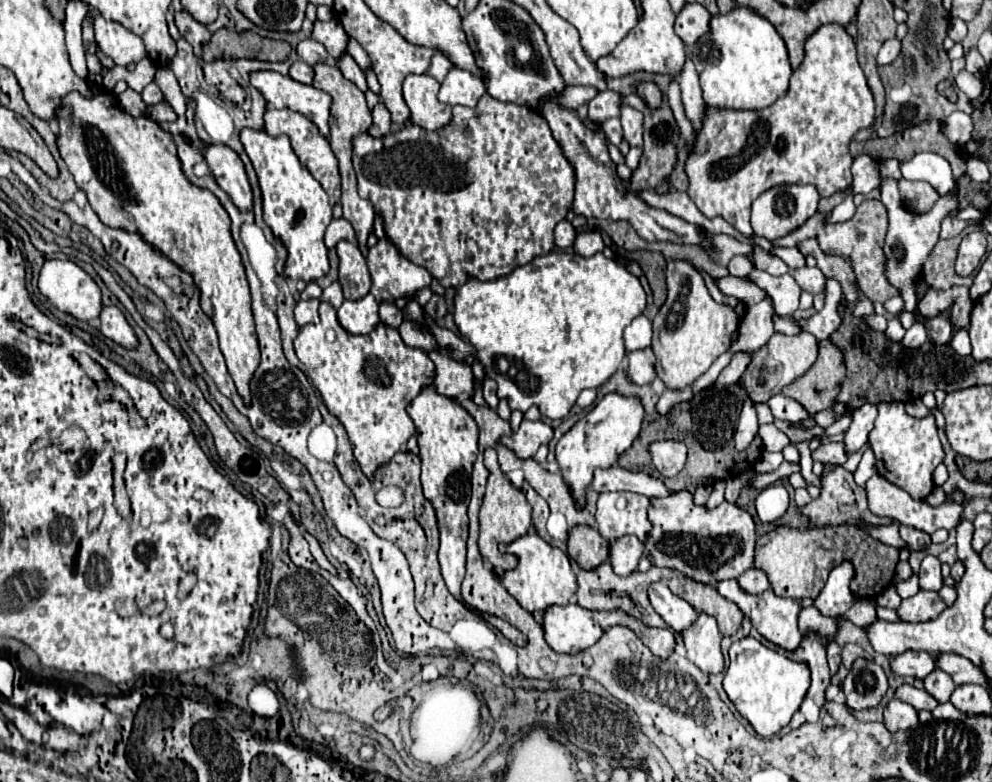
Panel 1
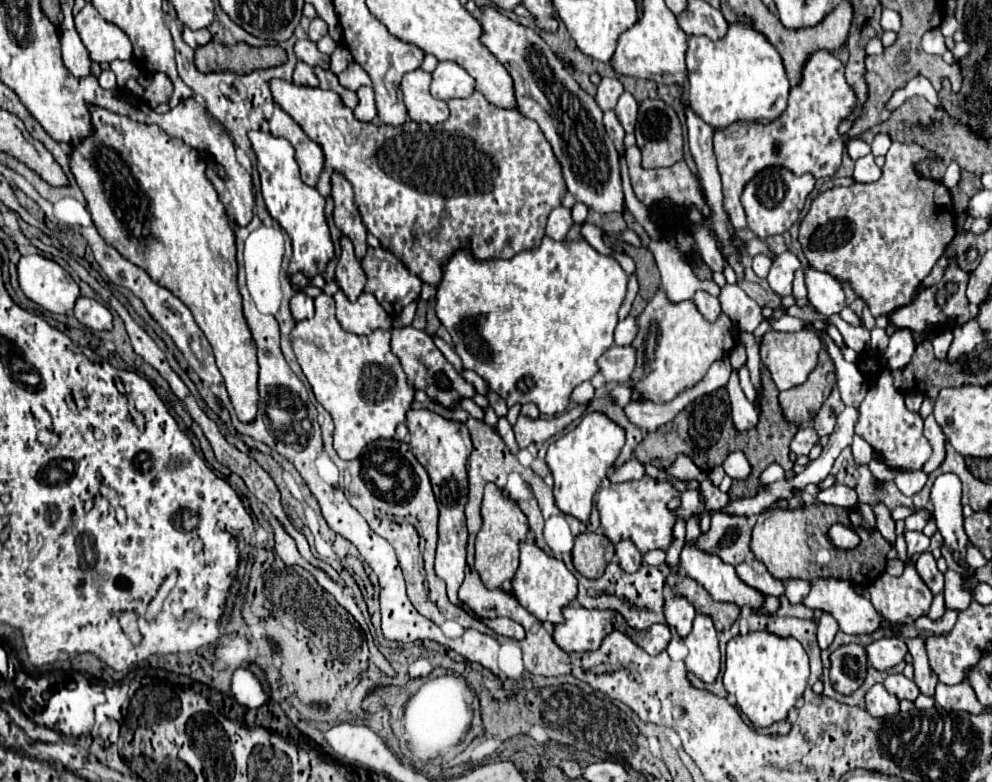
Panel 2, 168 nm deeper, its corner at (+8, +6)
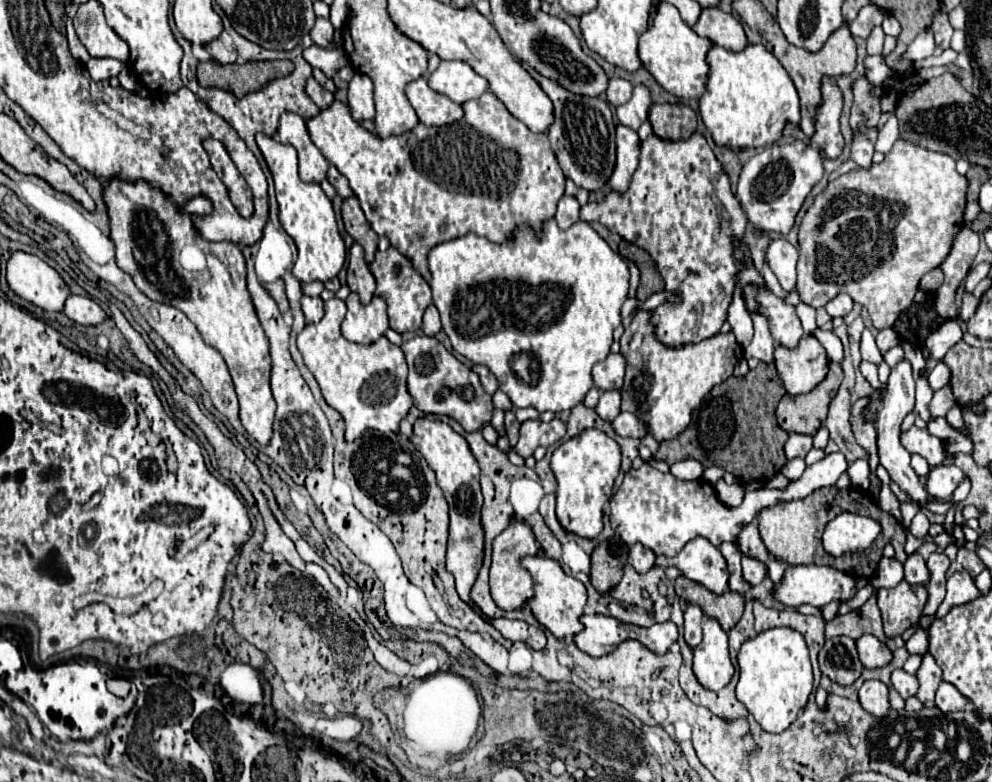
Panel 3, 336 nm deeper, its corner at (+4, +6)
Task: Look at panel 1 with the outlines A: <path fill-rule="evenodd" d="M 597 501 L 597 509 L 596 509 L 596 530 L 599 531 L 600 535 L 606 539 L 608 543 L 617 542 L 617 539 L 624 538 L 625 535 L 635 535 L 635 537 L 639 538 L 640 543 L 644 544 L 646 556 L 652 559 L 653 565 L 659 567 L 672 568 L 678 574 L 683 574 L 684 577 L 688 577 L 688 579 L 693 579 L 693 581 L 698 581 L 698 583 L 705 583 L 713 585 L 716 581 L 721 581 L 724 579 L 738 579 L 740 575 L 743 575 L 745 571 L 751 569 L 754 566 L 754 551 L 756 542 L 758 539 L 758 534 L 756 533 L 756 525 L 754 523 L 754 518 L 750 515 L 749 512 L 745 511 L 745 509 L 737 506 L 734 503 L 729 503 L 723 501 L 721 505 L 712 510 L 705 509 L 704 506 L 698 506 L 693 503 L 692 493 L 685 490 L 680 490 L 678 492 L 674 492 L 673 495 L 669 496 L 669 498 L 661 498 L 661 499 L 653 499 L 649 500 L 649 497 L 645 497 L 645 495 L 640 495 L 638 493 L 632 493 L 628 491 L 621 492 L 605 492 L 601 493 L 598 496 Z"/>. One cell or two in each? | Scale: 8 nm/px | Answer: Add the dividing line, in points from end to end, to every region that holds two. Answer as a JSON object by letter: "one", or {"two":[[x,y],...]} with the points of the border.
{"A":{"two":[[651,500],[647,510],[647,518],[651,524],[651,530],[647,540],[643,543]]}}

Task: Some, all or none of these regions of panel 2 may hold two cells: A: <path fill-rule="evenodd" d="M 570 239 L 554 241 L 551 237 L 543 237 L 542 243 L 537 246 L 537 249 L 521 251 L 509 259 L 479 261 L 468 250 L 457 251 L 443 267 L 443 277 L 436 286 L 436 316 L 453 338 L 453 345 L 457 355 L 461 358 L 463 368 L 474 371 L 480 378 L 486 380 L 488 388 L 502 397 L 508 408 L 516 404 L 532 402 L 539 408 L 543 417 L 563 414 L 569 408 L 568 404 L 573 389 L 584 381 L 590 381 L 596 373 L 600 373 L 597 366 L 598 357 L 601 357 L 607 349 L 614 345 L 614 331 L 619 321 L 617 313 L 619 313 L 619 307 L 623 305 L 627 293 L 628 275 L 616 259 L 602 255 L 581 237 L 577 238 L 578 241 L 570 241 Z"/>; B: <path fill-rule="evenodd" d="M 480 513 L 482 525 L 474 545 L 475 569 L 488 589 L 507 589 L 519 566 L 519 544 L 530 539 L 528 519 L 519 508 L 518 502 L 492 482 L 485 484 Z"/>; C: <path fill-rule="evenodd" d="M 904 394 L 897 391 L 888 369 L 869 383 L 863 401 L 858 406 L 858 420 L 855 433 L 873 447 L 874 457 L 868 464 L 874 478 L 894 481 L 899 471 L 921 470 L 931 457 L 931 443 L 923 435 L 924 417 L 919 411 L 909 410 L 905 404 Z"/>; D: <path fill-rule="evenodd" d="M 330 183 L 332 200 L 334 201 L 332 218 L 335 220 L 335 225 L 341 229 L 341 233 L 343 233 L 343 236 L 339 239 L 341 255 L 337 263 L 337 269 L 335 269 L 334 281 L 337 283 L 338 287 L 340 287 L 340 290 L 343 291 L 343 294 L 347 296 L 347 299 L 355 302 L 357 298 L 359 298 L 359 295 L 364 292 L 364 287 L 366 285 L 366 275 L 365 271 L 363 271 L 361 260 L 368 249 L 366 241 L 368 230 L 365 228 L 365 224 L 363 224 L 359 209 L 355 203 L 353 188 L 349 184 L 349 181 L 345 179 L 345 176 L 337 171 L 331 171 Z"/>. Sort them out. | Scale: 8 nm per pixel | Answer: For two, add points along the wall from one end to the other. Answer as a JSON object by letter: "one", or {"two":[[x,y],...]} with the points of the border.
{"A":"one","B":"one","C":{"two":[[874,454],[876,453],[890,468],[897,472]]},"D":{"two":[[343,236],[345,235],[348,238],[353,247],[354,254],[360,260]]}}

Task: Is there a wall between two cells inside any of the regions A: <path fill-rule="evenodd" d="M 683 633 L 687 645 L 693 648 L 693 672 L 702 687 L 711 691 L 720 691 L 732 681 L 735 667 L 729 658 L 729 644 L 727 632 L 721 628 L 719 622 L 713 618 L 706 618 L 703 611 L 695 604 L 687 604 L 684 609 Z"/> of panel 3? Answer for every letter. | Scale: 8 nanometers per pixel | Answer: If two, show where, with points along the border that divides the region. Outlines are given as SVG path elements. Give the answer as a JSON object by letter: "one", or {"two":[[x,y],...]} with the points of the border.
{"A":{"two":[[705,617],[701,622],[700,642],[693,648]]}}

